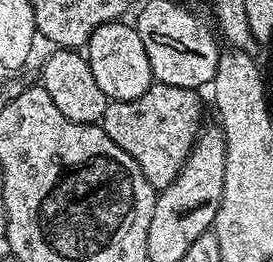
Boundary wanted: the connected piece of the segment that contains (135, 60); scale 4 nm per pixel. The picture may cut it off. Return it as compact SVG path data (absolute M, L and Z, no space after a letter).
M111 22L101 24L86 43L84 55L92 66L92 74L100 90L104 90L107 101L131 100L140 98L155 83L152 66L148 62L148 53L144 50L144 42L140 42L140 34L133 23Z

